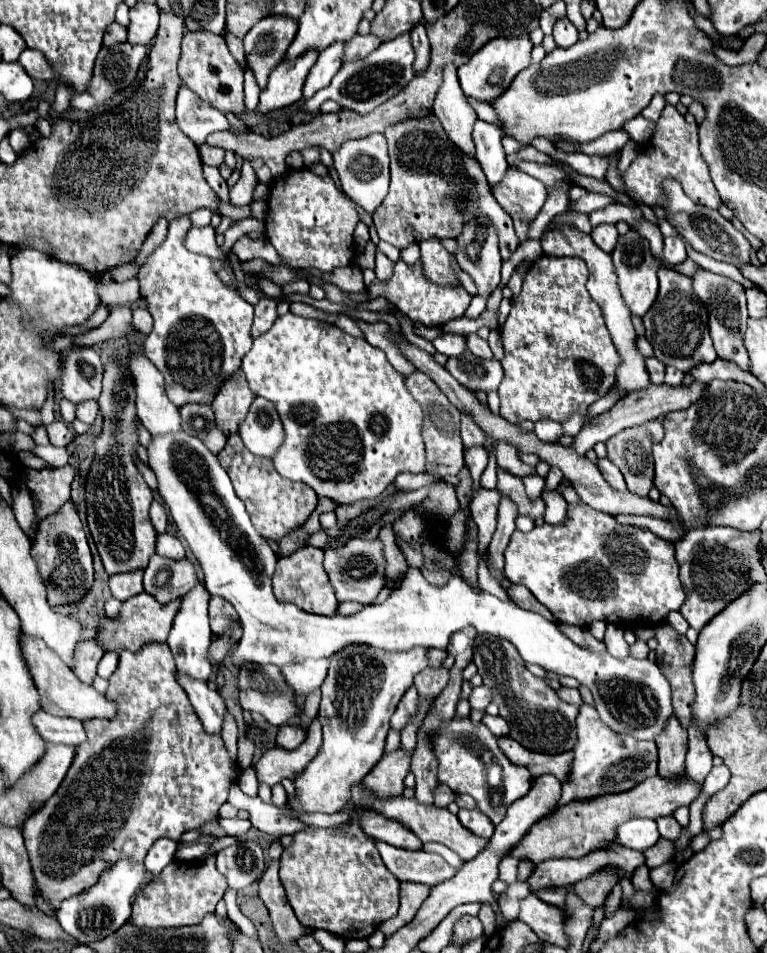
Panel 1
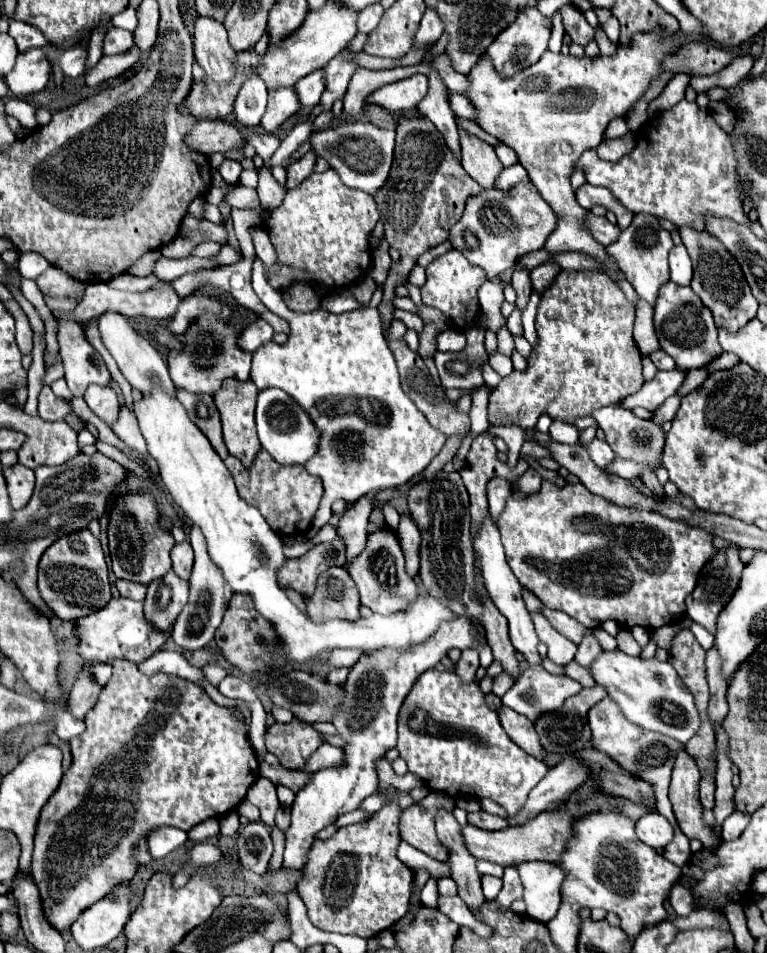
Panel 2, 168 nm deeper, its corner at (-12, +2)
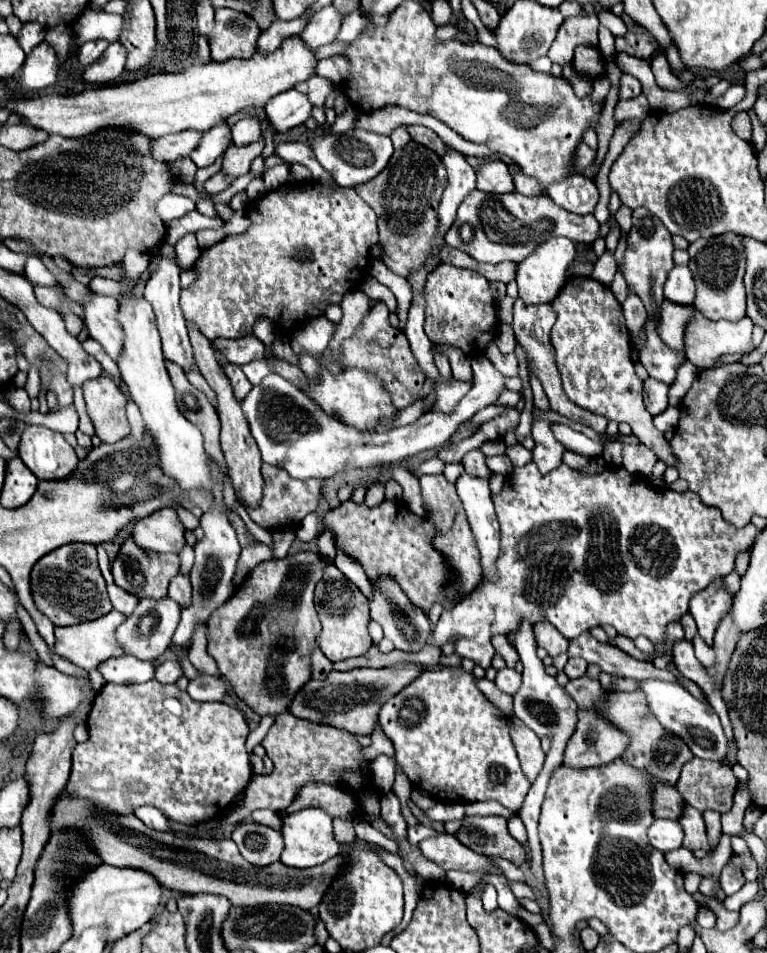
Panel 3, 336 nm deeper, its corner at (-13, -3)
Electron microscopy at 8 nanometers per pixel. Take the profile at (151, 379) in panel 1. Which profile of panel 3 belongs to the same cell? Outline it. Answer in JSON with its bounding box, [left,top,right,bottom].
[83,291,123,359]

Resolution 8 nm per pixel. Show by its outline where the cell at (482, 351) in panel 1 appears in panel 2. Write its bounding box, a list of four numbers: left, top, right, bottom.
[490,352,514,376]

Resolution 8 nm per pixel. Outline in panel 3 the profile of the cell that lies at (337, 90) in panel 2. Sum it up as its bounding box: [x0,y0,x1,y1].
[295,75,333,107]

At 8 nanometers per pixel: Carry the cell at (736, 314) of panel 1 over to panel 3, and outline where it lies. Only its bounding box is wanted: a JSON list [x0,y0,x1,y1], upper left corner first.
[687,233,747,321]

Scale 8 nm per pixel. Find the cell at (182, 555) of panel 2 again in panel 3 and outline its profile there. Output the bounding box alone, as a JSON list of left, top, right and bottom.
[169,575,191,609]

